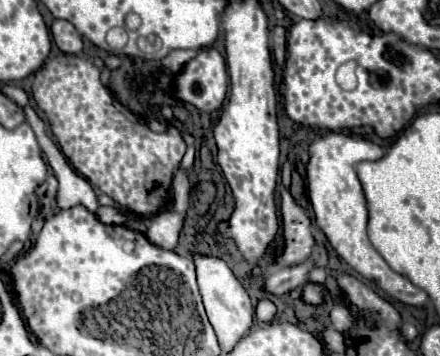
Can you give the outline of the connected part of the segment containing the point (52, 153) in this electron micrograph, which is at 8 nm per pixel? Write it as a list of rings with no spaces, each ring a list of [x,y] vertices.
[[[27,105],[23,111],[25,111],[25,117],[27,117],[29,125],[33,127],[33,131],[37,135],[37,141],[39,141],[43,153],[47,155],[47,161],[53,167],[53,173],[59,181],[59,191],[57,191],[57,199],[55,199],[57,207],[71,209],[75,205],[85,205],[89,211],[95,213],[99,209],[99,201],[97,201],[97,195],[95,195],[91,183],[83,175],[79,175],[69,165],[65,155],[55,147],[55,143],[45,133],[43,121],[37,115],[37,111],[31,105]]]

